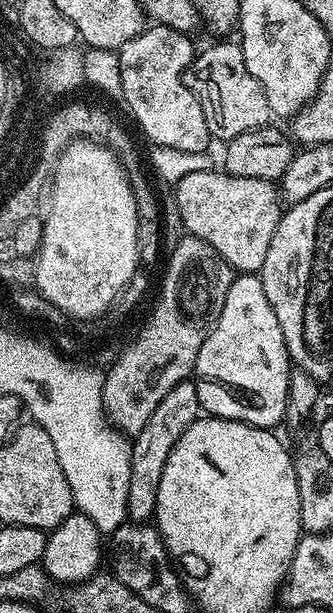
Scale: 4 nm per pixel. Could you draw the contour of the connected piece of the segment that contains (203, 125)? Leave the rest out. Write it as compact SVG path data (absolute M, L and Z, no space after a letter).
M162 24L146 27L131 42L119 50L119 70L121 71L120 95L125 96L125 104L133 111L139 127L145 136L159 148L206 151L211 144L207 130L207 118L203 118L203 106L187 90L184 74L195 55L195 47L190 37L179 30L171 30Z

